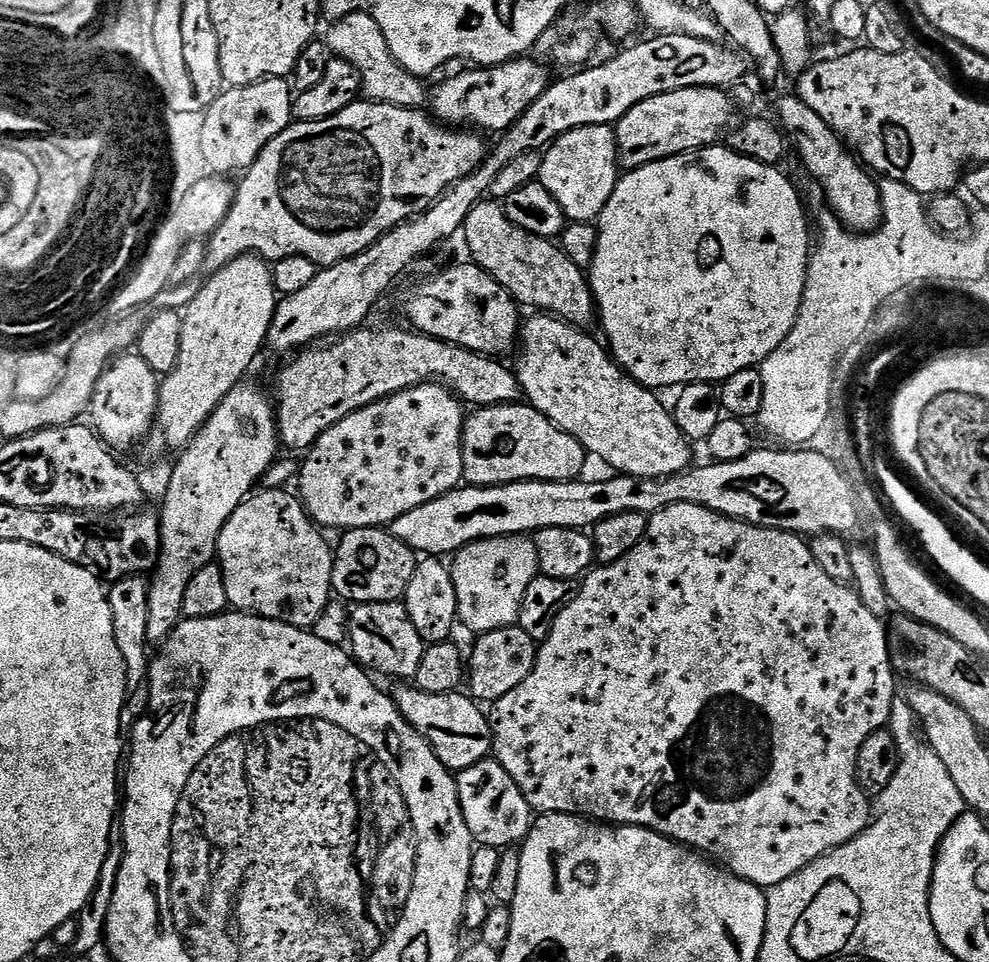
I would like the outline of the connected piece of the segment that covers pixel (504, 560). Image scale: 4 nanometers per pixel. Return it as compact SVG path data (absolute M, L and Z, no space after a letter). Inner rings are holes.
M527 535L499 536L493 540L479 540L460 549L450 567L454 590L458 594L459 623L465 624L472 634L483 634L499 628L511 628L519 621L520 603L526 594L526 586L530 586L532 579L540 572L540 552L536 549L535 539Z

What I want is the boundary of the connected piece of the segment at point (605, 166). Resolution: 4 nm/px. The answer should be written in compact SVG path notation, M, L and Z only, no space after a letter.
M607 124L575 128L562 134L553 144L548 145L543 153L543 158L538 183L546 186L546 190L550 190L550 194L554 194L558 206L562 206L565 217L572 222L595 221L606 206L606 202L610 202L610 194L614 194L616 181L622 175L620 156L616 153L615 131Z

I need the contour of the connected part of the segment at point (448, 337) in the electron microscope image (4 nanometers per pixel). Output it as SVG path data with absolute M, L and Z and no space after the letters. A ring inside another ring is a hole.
M471 262L452 264L410 285L400 308L415 331L493 358L504 358L512 347L515 349L522 332L521 309L516 301L486 270Z

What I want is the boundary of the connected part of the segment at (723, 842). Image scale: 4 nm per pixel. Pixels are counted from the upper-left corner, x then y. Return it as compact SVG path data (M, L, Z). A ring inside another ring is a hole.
M675 504L675 505L674 505L674 506L666 506L666 507L665 507L665 508L663 508L663 509L662 509L662 510L658 510L658 511L657 511L657 512L654 512L654 513L652 513L652 515L651 515L651 516L649 516L649 517L648 517L648 529L647 529L647 530L646 530L646 534L645 534L645 535L644 535L644 537L643 537L643 538L642 538L642 542L638 542L638 546L634 546L634 550L630 550L630 551L629 551L629 552L628 552L628 553L627 553L627 554L626 554L626 555L625 555L625 556L623 556L623 557L622 557L622 558L618 558L618 562L614 562L614 563L613 563L613 564L605 564L605 565L603 565L603 566L596 566L596 567L593 567L593 568L592 568L592 569L591 569L591 571L589 571L589 572L588 572L588 573L587 573L587 575L585 575L585 576L584 576L584 577L583 577L583 580L582 580L582 583L581 583L581 584L580 584L580 585L579 585L579 588L578 588L578 591L577 591L577 593L576 593L576 597L575 597L575 598L573 598L573 599L572 599L572 601L571 601L571 602L570 602L570 606L566 606L566 610L562 610L562 614L558 614L558 618L557 618L557 619L556 619L556 621L555 621L555 622L554 622L554 626L553 626L553 627L552 627L552 632L551 632L551 634L549 634L549 636L547 636L547 637L546 637L546 638L545 638L545 639L544 639L544 640L543 640L543 642L542 642L542 643L541 643L541 644L540 644L540 645L539 645L539 648L538 648L538 651L537 651L537 653L536 653L536 665L535 665L535 666L534 666L534 670L533 670L533 671L532 671L532 672L531 672L531 673L530 673L530 675L528 675L528 677L527 677L527 678L526 678L526 682L522 682L522 686L514 686L514 690L510 690L510 694L506 694L506 695L505 695L505 696L503 696L503 698L501 698L501 700L497 700L497 701L495 701L495 704L494 704L494 707L493 707L493 708L496 708L496 709L494 709L494 710L493 710L493 712L490 712L490 719L491 719L491 722L492 722L492 746L493 746L493 749L494 749L494 759L496 759L496 760L497 760L497 762L499 762L499 764L500 764L500 765L502 765L502 766L503 766L503 767L504 767L504 769L505 769L505 770L506 770L506 774L510 774L510 778L514 778L514 782L515 782L515 783L516 783L516 785L518 785L518 786L519 786L519 787L520 787L520 789L521 789L521 790L522 790L522 794L523 794L523 795L524 795L524 797L525 797L525 798L526 798L526 802L527 802L527 803L528 803L528 804L529 804L529 805L530 805L530 807L532 807L532 809L533 809L533 810L535 810L535 811L536 811L536 812L537 812L537 813L540 813L540 814L543 814L543 813L546 813L546 812L564 812L564 813L566 813L566 814L567 814L567 815L568 815L568 816L587 816L587 817L589 817L589 818L591 818L591 819L593 819L593 820L598 820L598 821L601 821L601 822L611 822L611 823L613 823L613 824L615 824L615 825L617 825L617 826L619 826L619 825L621 825L621 824L636 824L636 825L638 825L638 827L639 827L639 828L649 828L649 829L650 829L650 830L654 830L654 831L655 831L655 832L661 832L661 834L663 834L663 836L670 836L670 837L672 837L672 839L674 839L674 840L679 840L679 841L680 841L680 843L682 843L682 844L687 844L687 845L688 845L688 847L689 847L689 848L691 848L691 849L693 849L693 850L695 850L695 851L697 851L697 852L699 852L699 853L701 853L701 854L703 854L703 855L704 855L704 856L705 856L705 857L708 857L708 858L711 858L711 859L712 859L712 860L713 860L713 861L715 861L715 863L717 863L717 864L719 864L719 865L721 865L721 866L723 866L723 867L724 867L724 868L725 868L725 869L727 869L727 871L729 871L729 872L731 872L731 873L732 873L732 875L733 875L733 876L737 876L737 877L738 877L738 878L742 878L742 879L743 879L743 880L748 880L748 881L749 881L749 882L750 882L750 883L752 883L752 884L757 884L757 886L759 886L759 887L760 887L760 888L763 888L763 889L765 889L765 890L767 890L767 889L770 889L770 888L772 888L772 887L774 887L774 886L775 886L775 884L780 884L780 883L781 883L781 882L783 882L783 881L784 881L784 880L785 880L785 879L786 879L786 878L790 878L790 877L791 877L791 876L793 876L793 875L794 875L794 874L798 874L798 870L802 870L802 869L803 869L803 868L805 868L805 867L806 867L806 865L807 865L807 864L809 864L809 863L810 863L810 862L814 862L814 861L815 861L815 860L817 860L817 859L818 859L818 858L822 858L822 857L823 857L823 856L824 856L824 855L825 855L825 854L826 854L826 853L827 853L827 852L833 852L833 850L834 850L834 849L836 849L836 848L837 848L837 847L838 847L838 846L842 846L842 845L843 845L843 844L845 844L845 843L846 843L846 842L850 842L850 841L851 841L851 840L852 840L852 839L853 839L853 838L855 838L855 837L856 837L856 836L857 836L857 835L858 835L858 834L862 834L862 833L863 833L863 832L864 832L864 831L865 831L865 830L866 830L866 829L867 829L867 828L868 828L868 826L869 826L869 824L871 824L871 823L872 823L872 821L873 821L873 819L874 819L874 808L873 808L873 805L872 805L872 804L871 804L871 803L870 803L870 798L869 798L869 797L868 797L868 796L867 796L867 795L866 795L866 794L865 794L865 793L864 793L864 791L862 791L862 789L860 789L860 784L859 784L859 782L857 782L857 781L856 781L856 759L857 759L857 758L858 758L858 750L862 750L862 742L866 742L866 738L870 738L870 734L874 734L874 730L878 730L878 729L879 729L879 728L882 728L882 727L885 727L885 725L887 725L887 724L888 724L888 723L889 723L889 721L891 721L891 719L892 719L892 705L893 705L893 704L895 704L895 703L897 703L897 700L898 700L898 688L897 688L897 692L896 692L896 679L898 679L898 676L897 676L897 673L896 673L896 672L895 672L895 671L894 671L894 669L893 669L893 666L892 666L892 655L891 655L891 654L890 654L890 650L889 650L889 649L888 649L888 629L887 629L887 627L886 627L886 624L885 624L885 621L884 621L884 620L883 620L883 619L881 619L881 617L879 617L879 616L875 616L875 615L874 615L874 614L870 614L870 610L866 610L866 606L862 606L862 598L861 598L861 597L860 597L860 595L859 595L859 594L857 594L857 593L856 593L856 589L855 589L855 587L852 587L852 586L849 586L849 585L846 585L846 584L839 584L839 583L838 583L838 582L834 582L834 578L830 578L830 574L826 574L826 570L822 570L822 566L818 566L818 562L814 562L814 554L813 554L813 553L812 553L812 549L811 549L811 547L810 547L810 544L809 544L809 541L808 541L808 540L807 540L807 539L804 539L804 538L801 538L801 537L800 537L800 536L799 536L799 535L797 535L797 533L795 533L795 532L783 532L783 531L782 531L782 530L778 530L778 529L777 529L777 528L759 528L759 527L758 527L758 526L754 526L754 525L753 525L753 524L746 524L746 523L744 523L744 521L742 521L742 520L732 520L732 519L730 519L730 517L729 517L729 516L720 516L720 515L719 515L719 514L717 514L717 512L715 512L715 511L714 511L714 510L710 510L710 509L709 509L709 508L703 508L703 507L702 507L702 506L694 506L694 505L693 505L693 504Z

